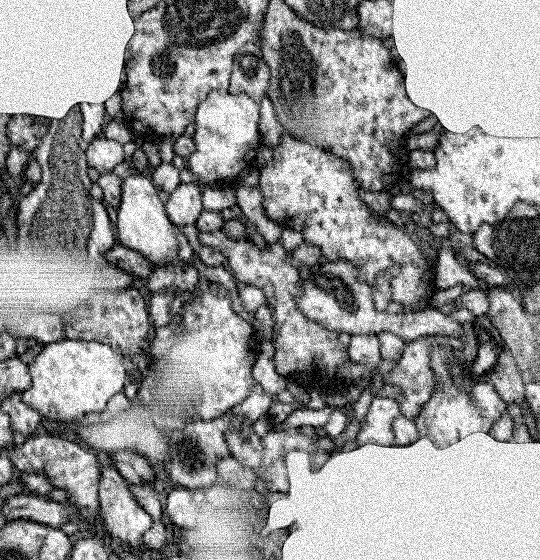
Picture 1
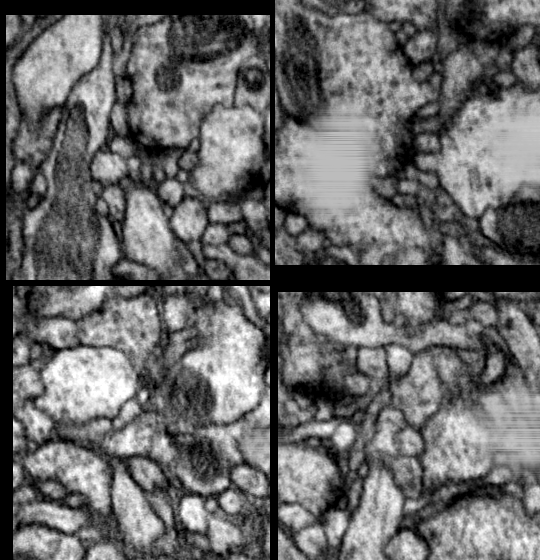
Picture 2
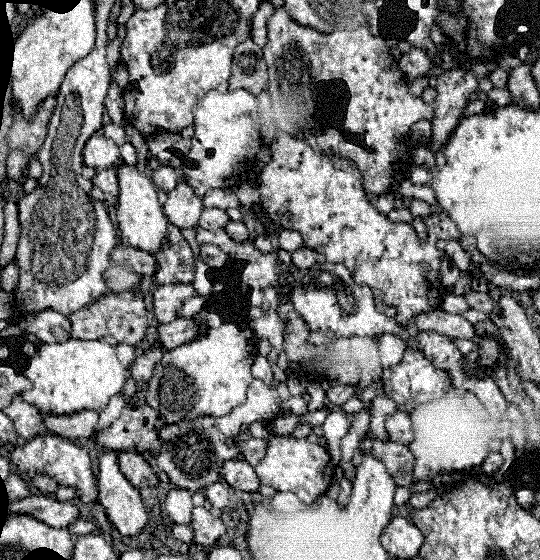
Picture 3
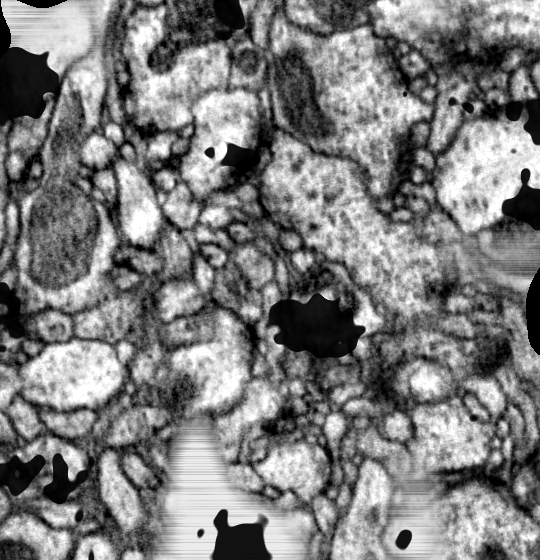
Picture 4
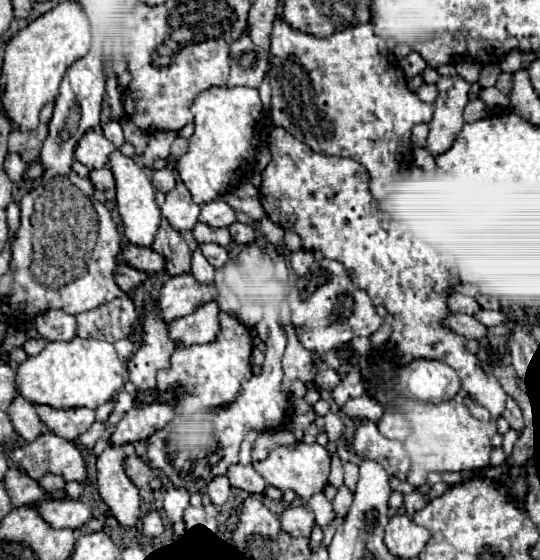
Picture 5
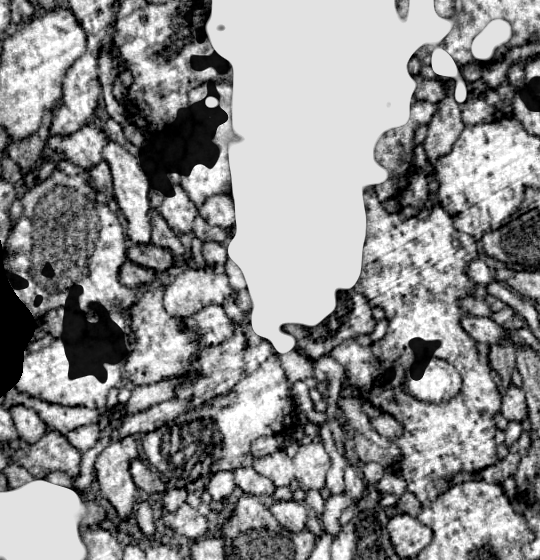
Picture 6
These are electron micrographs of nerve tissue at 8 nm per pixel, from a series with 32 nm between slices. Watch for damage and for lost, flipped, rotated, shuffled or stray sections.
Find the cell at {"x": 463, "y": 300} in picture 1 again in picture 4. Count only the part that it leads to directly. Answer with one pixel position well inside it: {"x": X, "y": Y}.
{"x": 486, "y": 302}

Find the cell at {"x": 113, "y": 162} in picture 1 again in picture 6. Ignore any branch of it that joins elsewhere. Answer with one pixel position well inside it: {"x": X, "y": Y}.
{"x": 85, "y": 149}

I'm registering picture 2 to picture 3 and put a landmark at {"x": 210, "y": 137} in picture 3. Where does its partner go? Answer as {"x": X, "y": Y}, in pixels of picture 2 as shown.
{"x": 215, "y": 151}

